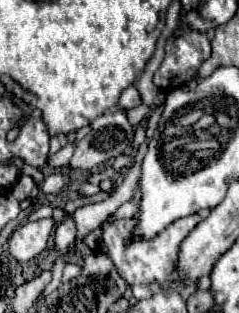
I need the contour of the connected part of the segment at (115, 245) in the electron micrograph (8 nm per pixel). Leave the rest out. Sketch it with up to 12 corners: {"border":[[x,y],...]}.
{"border":[[190,215],[158,237],[124,239],[134,221],[112,221],[100,249],[130,285],[166,283],[178,247],[202,221]]}

